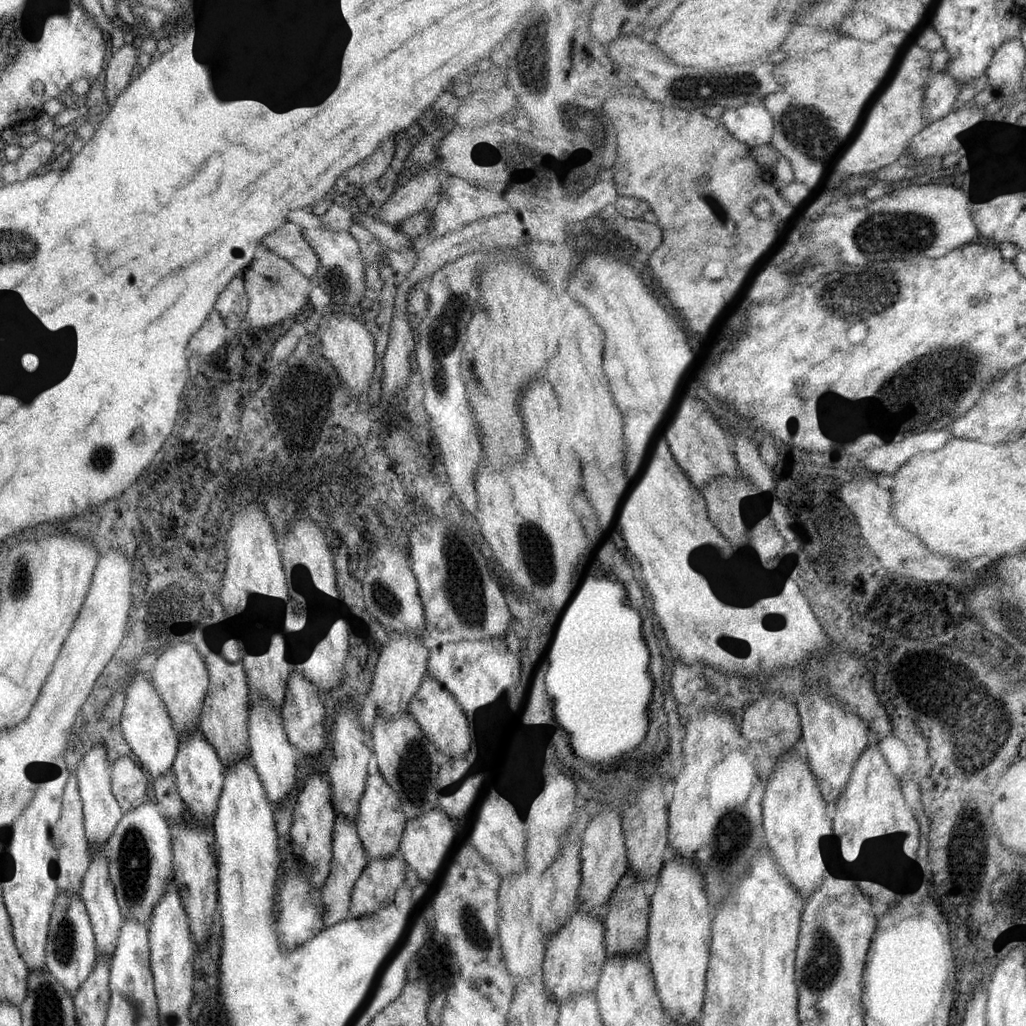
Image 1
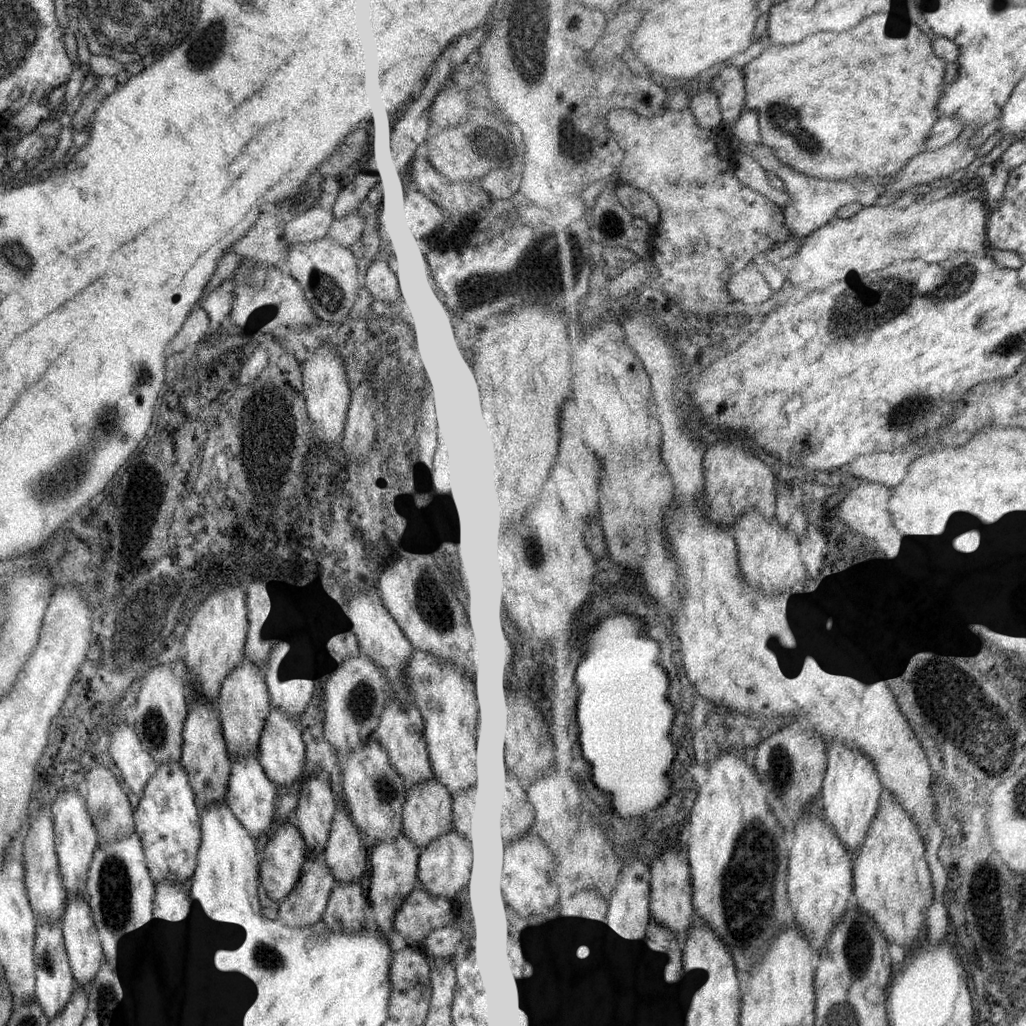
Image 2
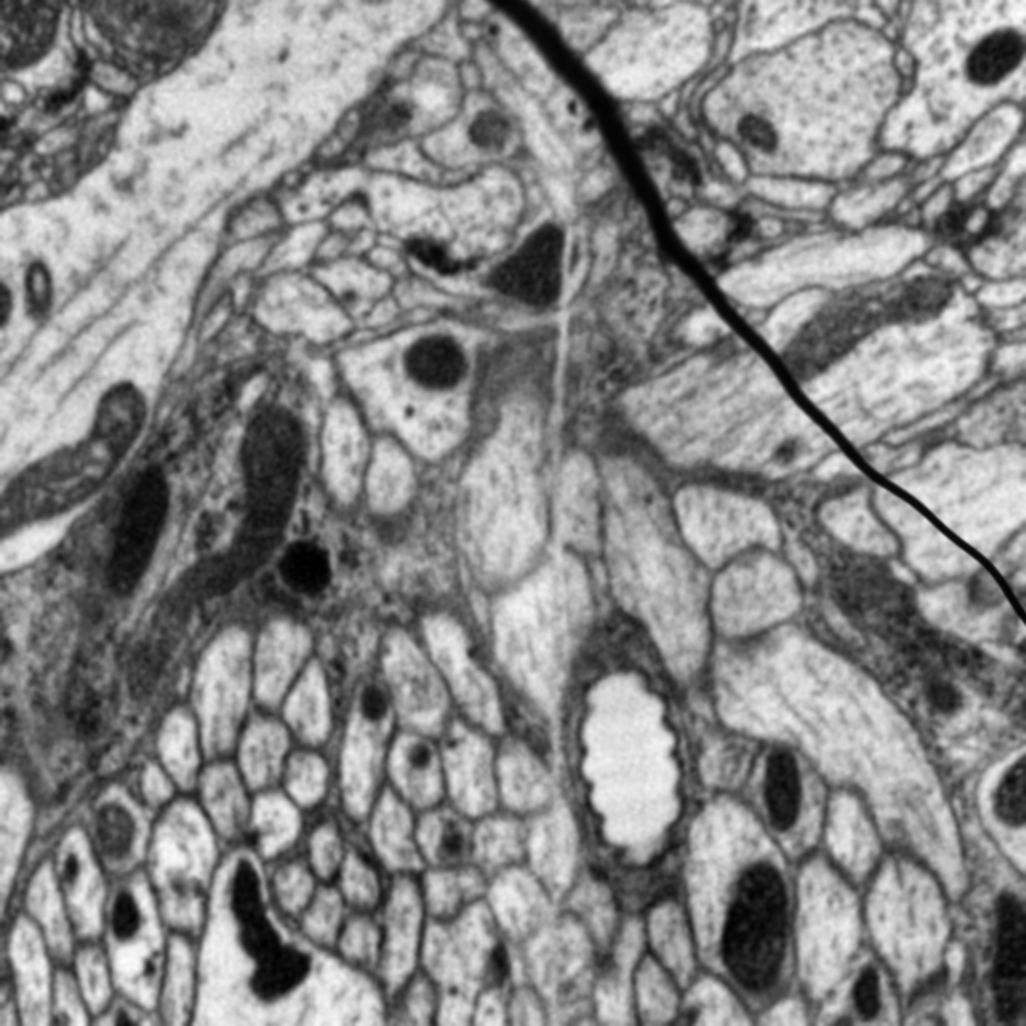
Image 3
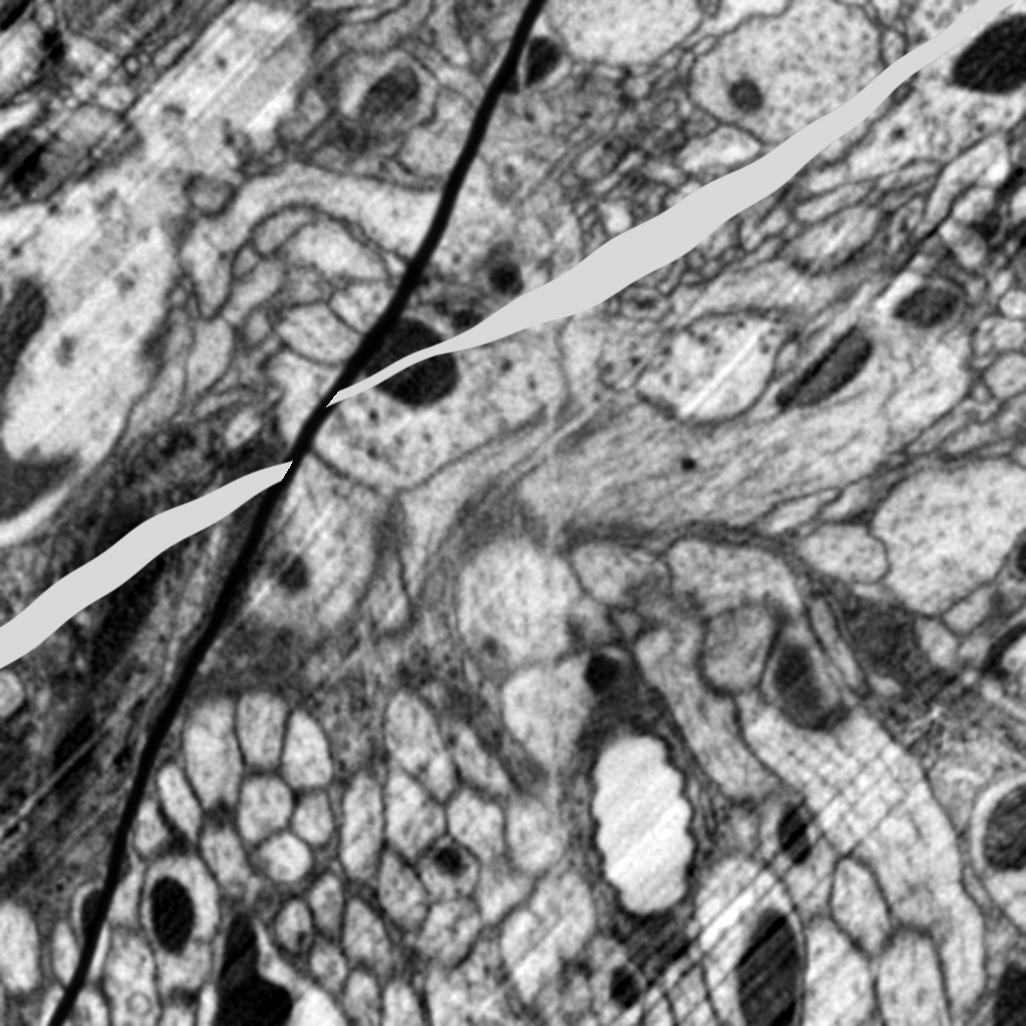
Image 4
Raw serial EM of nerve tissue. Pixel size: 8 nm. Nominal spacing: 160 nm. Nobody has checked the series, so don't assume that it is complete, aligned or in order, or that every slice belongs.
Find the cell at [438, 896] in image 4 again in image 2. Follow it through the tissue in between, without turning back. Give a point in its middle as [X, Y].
[426, 810]

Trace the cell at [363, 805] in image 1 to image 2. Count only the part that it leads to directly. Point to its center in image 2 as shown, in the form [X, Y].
[345, 855]

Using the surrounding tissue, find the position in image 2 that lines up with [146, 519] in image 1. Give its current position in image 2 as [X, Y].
[126, 518]

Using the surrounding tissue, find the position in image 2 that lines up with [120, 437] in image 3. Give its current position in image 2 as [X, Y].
[103, 442]

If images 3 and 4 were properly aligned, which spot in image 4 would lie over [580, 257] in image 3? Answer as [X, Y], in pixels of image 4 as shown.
[542, 249]

